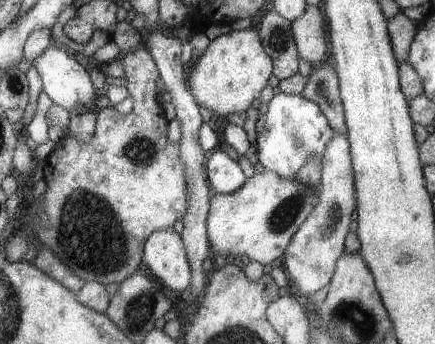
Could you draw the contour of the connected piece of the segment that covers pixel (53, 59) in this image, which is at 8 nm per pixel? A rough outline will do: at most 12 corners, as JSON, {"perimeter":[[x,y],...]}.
{"perimeter":[[53,44],[17,68],[41,75],[53,103],[94,110],[102,91],[69,50]]}

